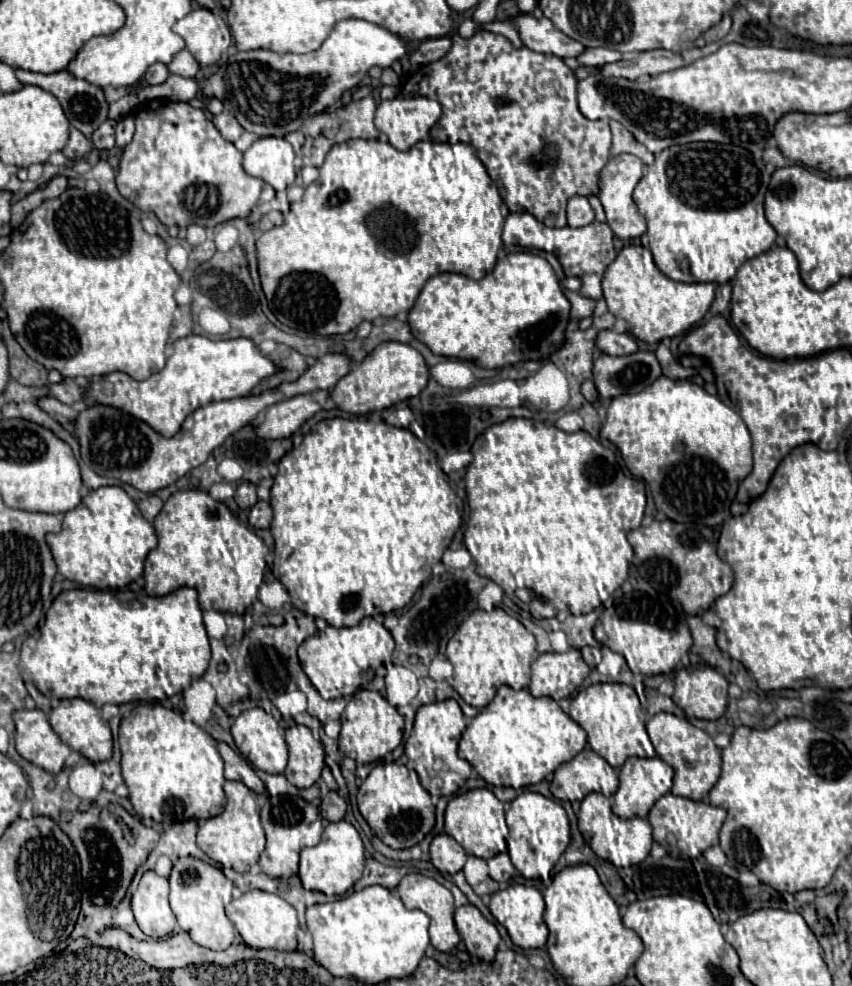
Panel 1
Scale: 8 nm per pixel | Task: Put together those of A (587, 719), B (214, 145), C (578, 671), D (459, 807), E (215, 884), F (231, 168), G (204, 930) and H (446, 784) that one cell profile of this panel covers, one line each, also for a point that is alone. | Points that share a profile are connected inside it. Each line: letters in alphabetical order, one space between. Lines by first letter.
A
B F
C
D
E G
H

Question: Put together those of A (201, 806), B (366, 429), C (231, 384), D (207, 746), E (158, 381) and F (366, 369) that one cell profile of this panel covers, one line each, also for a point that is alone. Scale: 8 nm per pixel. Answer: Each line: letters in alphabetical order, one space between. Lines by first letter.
A D
B
C E
F

